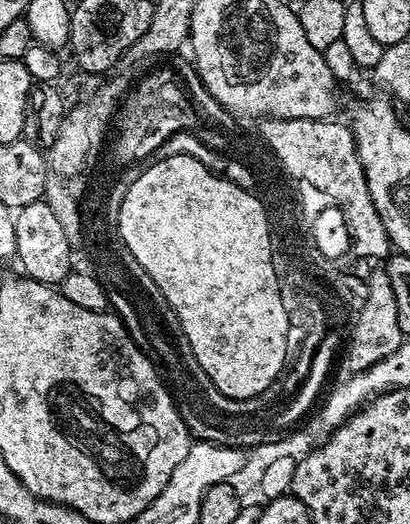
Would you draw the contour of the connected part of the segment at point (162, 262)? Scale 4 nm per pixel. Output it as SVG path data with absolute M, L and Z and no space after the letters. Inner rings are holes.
M174 155L160 161L153 161L148 165L143 167L144 171L140 170L135 175L121 204L120 235L126 244L128 253L134 256L134 260L138 260L138 264L142 264L153 287L157 291L160 289L161 296L168 301L168 306L172 309L169 311L180 322L180 333L190 344L194 356L198 356L198 364L202 364L202 372L206 372L206 376L210 376L214 388L218 388L218 392L231 398L256 397L264 390L274 386L277 379L285 373L286 363L290 358L289 312L283 304L280 282L276 278L272 266L264 266L264 226L256 224L256 202L248 202L249 193L242 192L238 188L238 184L226 180L223 173L206 168L206 164L194 160L194 156Z

